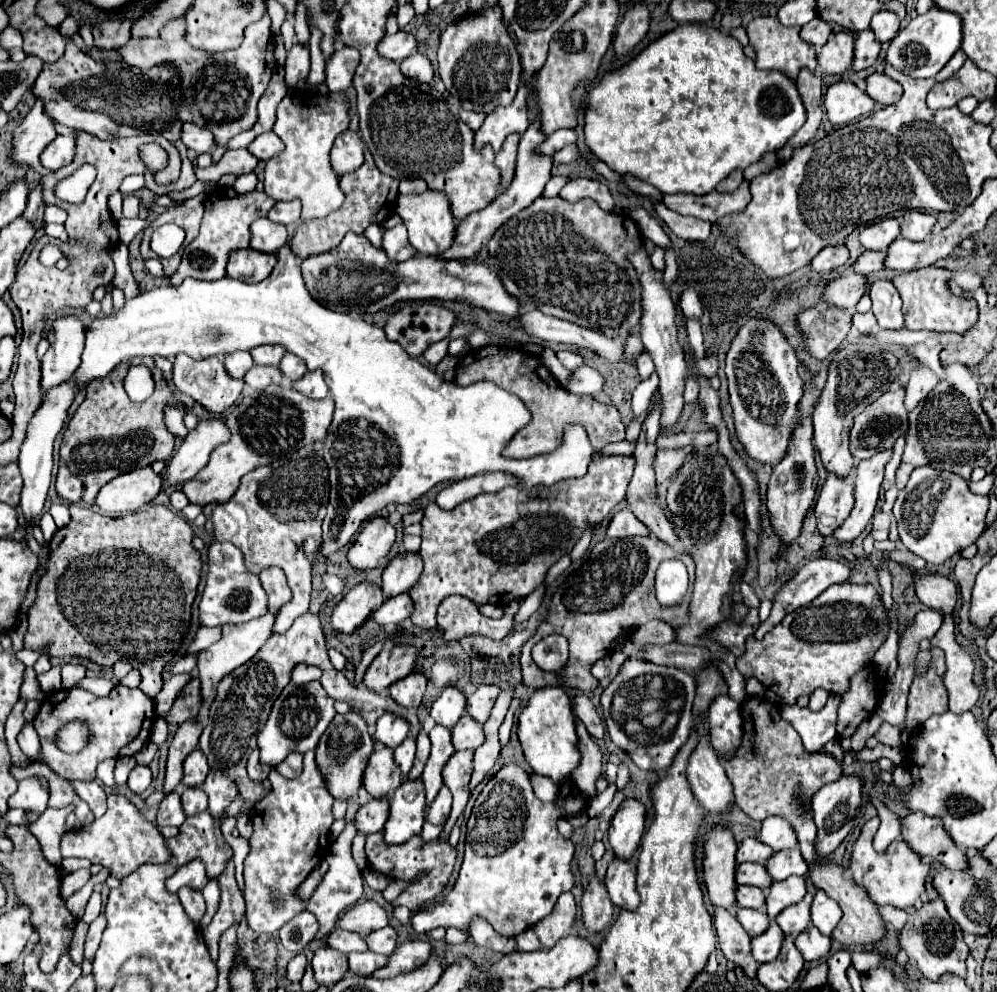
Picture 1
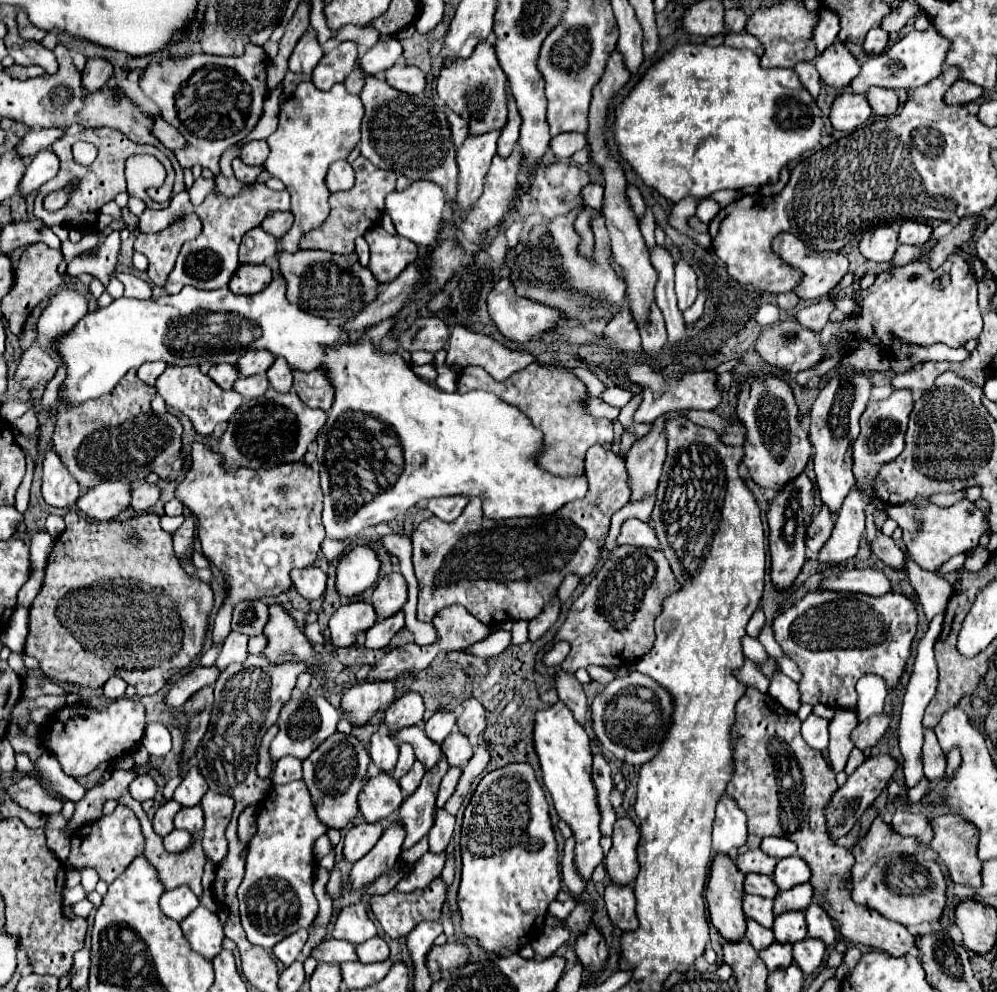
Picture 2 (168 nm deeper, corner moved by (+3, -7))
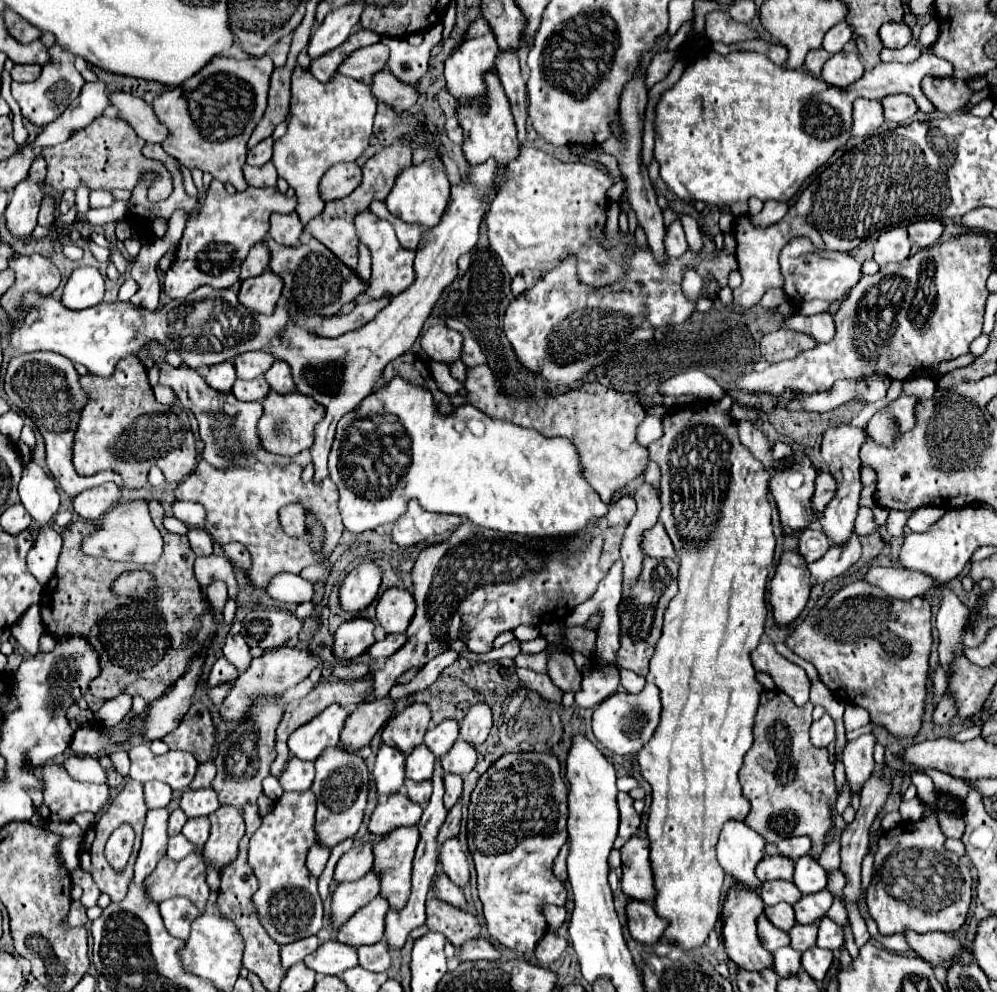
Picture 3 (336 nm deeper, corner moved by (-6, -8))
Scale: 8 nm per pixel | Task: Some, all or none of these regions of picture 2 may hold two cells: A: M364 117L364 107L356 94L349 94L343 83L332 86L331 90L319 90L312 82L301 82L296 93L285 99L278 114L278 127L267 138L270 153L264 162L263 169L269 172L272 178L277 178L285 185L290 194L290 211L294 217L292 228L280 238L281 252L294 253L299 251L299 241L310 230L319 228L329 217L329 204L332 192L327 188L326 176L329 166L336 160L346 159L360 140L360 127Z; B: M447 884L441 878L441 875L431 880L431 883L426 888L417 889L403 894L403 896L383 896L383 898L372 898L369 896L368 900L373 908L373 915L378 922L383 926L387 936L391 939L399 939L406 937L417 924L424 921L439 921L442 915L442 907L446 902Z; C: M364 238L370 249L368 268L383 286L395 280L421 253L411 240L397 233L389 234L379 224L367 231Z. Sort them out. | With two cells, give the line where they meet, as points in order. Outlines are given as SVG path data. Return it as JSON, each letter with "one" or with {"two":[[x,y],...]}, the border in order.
{"A":"one","B":"one","C":"one"}

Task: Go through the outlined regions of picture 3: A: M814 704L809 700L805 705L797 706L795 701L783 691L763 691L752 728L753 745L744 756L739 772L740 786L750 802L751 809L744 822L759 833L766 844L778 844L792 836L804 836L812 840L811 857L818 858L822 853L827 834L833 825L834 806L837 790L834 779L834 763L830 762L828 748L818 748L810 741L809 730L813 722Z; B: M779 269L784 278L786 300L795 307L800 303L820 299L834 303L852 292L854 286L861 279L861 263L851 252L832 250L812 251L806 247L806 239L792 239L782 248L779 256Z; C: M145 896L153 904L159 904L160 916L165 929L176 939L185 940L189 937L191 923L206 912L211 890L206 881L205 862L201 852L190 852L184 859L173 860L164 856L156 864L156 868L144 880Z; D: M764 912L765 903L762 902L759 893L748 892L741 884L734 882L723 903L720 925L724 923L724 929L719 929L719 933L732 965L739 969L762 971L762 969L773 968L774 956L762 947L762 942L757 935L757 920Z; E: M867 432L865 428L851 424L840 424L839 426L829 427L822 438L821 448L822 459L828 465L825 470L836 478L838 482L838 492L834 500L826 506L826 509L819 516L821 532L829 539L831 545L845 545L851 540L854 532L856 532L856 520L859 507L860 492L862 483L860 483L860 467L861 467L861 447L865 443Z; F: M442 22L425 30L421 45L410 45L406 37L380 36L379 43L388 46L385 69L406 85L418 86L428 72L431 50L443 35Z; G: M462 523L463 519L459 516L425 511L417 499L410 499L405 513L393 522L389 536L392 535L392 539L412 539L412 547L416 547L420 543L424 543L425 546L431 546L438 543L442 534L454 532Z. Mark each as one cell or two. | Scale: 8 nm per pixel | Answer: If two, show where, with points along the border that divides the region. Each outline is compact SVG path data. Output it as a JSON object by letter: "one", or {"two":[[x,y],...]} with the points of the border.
{"A":"one","B":"one","C":{"two":[[159,904],[173,896],[185,896],[199,913]]},"D":"one","E":"one","F":"one","G":"one"}

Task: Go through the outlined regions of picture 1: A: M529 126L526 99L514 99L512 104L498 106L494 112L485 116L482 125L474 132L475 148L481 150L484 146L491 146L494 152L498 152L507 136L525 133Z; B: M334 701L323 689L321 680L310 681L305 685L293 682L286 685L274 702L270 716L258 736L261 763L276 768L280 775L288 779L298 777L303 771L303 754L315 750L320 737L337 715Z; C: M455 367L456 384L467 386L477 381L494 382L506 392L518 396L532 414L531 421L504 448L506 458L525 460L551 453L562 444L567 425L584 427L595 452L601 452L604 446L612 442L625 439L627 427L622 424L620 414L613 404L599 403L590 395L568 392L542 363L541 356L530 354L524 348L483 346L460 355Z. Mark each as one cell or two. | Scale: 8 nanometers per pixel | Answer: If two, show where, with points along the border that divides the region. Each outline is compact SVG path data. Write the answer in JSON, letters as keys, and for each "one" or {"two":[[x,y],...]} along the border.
{"A":"one","B":{"two":[[302,754],[298,751],[290,752],[276,767]]},"C":"one"}

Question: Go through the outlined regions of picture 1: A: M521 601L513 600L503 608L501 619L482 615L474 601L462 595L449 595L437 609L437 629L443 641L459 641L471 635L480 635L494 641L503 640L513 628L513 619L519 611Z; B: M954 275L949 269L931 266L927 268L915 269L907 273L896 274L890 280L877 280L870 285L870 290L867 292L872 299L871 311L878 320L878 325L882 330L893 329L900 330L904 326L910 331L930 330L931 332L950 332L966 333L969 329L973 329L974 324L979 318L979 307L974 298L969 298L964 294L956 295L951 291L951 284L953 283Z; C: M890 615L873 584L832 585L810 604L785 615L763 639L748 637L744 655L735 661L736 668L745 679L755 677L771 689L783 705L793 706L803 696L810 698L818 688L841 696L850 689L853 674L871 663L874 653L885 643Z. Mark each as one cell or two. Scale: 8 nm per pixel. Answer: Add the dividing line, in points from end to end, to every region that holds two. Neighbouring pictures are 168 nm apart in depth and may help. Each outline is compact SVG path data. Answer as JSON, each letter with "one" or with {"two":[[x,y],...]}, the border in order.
{"A":"one","B":{"two":[[891,281],[901,301],[900,310],[904,325]]},"C":"one"}

